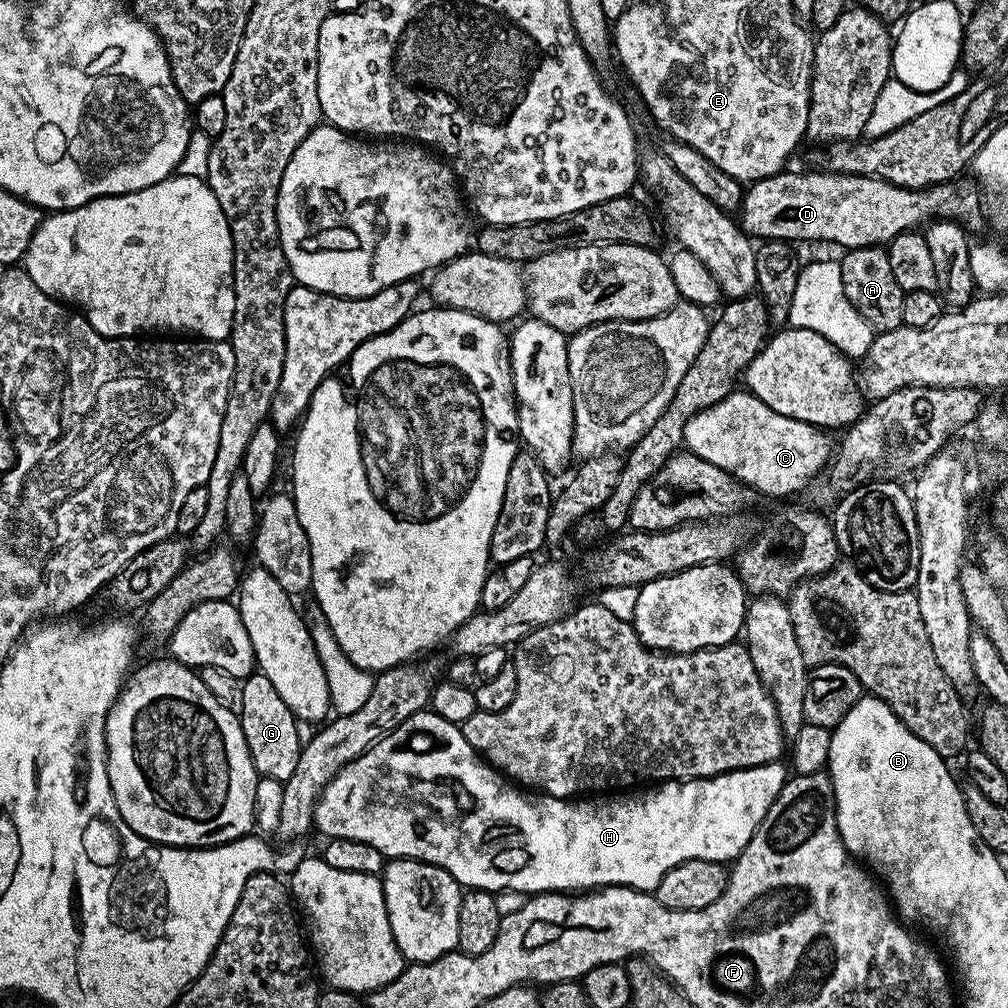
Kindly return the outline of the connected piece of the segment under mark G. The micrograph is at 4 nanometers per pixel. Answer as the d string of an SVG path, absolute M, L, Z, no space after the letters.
M259 670L253 671L251 676L242 680L242 710L238 714L242 734L246 738L246 746L250 750L250 758L254 762L257 773L266 778L286 781L298 763L301 744L298 738L297 718L282 702L278 690L270 678L266 678Z

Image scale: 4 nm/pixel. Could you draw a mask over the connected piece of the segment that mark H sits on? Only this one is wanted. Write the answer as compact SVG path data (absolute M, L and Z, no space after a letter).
M423 710L406 718L401 725L377 740L360 757L338 770L335 778L320 793L320 801L316 803L314 828L317 833L320 831L324 838L350 838L358 842L366 842L370 846L374 846L374 850L378 850L385 858L424 860L427 864L433 864L449 872L457 884L465 889L481 888L493 894L505 890L527 894L541 892L580 894L585 890L599 890L615 886L617 888L634 888L637 892L652 892L671 868L687 860L735 861L740 851L750 842L750 838L762 822L762 818L766 818L766 810L770 810L770 806L776 801L778 794L790 779L789 769L785 765L784 769L782 765L783 763L773 762L753 768L739 768L737 772L723 772L720 776L709 776L703 780L660 782L655 786L645 787L648 789L638 793L637 796L616 794L613 795L616 796L613 800L593 799L596 800L593 804L576 804L559 796L543 794L537 795L535 797L537 800L531 800L527 796L527 794L529 795L527 791L513 786L491 764L482 762L481 757L470 746L470 742L466 742L466 738L457 725L446 722L446 718L442 718L437 712Z

